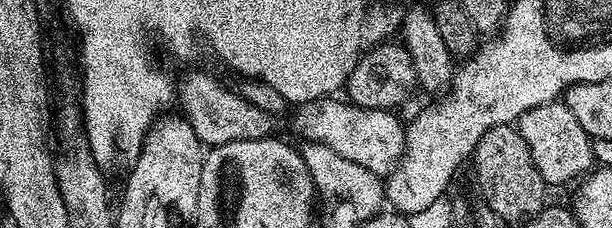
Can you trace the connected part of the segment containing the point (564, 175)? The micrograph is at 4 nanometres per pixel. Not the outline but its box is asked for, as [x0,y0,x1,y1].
[517,99,596,186]

